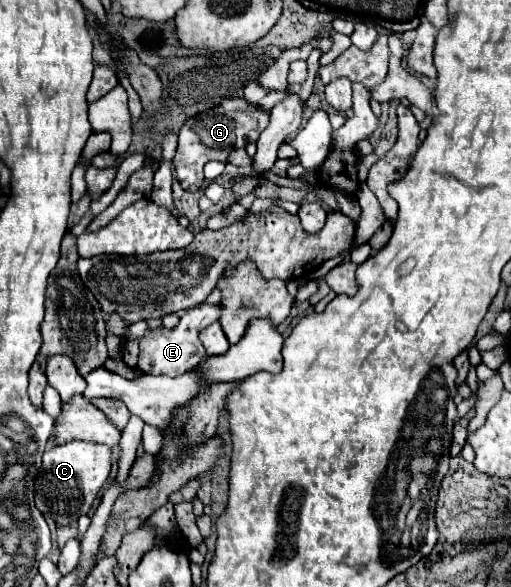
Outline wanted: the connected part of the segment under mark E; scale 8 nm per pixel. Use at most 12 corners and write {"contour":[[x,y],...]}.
{"contour":[[218,304],[190,308],[176,330],[142,336],[138,368],[178,376],[206,350],[198,332],[220,318]]}

